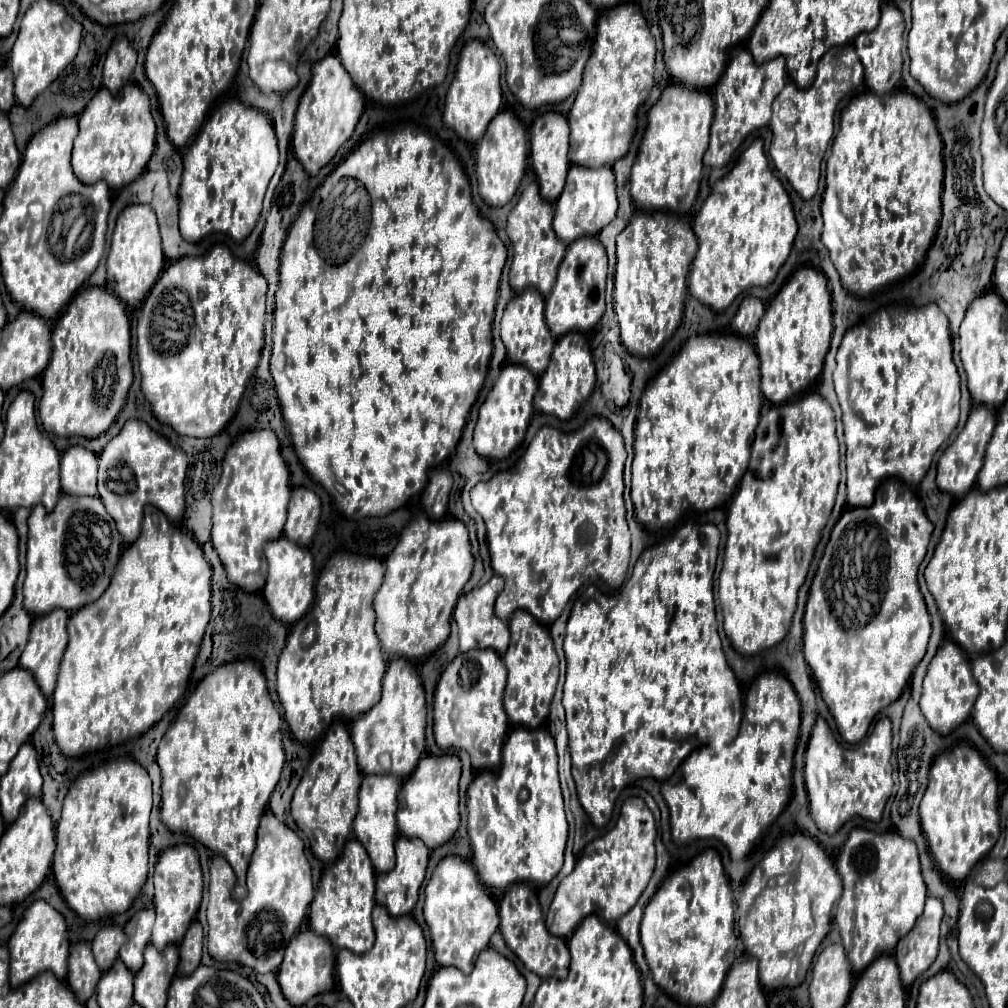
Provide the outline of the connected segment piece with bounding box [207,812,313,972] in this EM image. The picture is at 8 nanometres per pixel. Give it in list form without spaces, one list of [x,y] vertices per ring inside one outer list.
[[[265,812],[257,832],[257,848],[251,856],[251,864],[247,870],[247,896],[243,900],[235,900],[231,896],[237,876],[229,862],[223,856],[211,858],[211,882],[209,882],[209,906],[207,906],[207,922],[209,922],[209,936],[207,948],[215,960],[221,962],[237,962],[249,966],[257,972],[273,972],[279,968],[283,960],[283,950],[267,950],[263,954],[255,954],[247,944],[247,928],[253,918],[261,910],[271,910],[283,924],[283,932],[287,940],[299,930],[307,906],[313,900],[313,882],[311,882],[311,866],[303,852],[301,838],[279,822],[271,812]]]

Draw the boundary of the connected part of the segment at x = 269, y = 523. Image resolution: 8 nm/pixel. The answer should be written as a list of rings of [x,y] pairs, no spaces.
[[[273,430],[243,432],[229,446],[223,458],[221,480],[211,494],[213,546],[235,586],[247,592],[259,592],[263,588],[263,544],[281,536],[289,494],[289,470],[281,456],[277,434]]]

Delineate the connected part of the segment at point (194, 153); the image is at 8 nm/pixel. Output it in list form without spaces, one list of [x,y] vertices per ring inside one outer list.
[[[237,98],[221,102],[183,156],[183,194],[179,188],[183,238],[199,242],[207,234],[223,232],[237,242],[245,240],[261,214],[263,196],[277,162],[277,136],[267,114]]]

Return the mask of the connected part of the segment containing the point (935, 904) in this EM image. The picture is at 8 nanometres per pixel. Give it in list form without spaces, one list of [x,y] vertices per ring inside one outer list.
[[[927,896],[925,910],[917,918],[913,930],[905,934],[895,946],[895,958],[903,984],[911,984],[923,974],[939,952],[939,924],[943,918],[943,904],[937,896]]]

